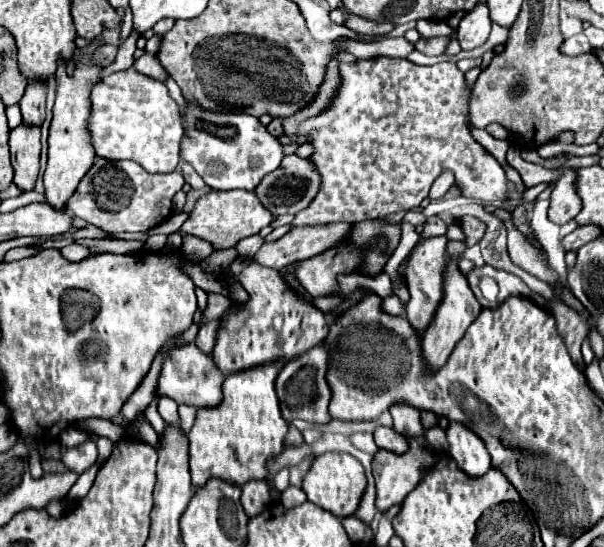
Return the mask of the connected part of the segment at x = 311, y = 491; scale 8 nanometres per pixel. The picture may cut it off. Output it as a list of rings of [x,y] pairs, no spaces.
[[[323,453],[315,457],[309,473],[303,479],[303,491],[307,495],[307,501],[333,513],[339,519],[355,515],[365,489],[367,489],[367,477],[363,465],[345,453]]]

